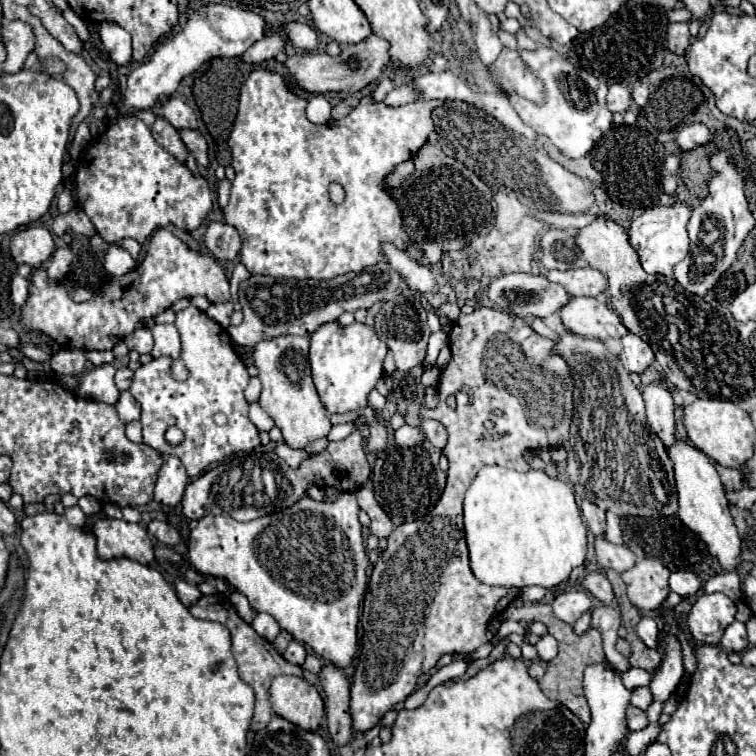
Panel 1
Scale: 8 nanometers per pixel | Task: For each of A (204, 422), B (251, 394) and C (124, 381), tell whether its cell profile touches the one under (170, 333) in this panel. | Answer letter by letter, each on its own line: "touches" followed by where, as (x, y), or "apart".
A: touches (179, 336)
B: apart
C: apart

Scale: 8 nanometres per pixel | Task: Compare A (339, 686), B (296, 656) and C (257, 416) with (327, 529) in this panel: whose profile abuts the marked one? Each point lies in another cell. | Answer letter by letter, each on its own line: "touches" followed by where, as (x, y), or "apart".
A: touches (333, 663)
B: touches (298, 640)
C: apart

